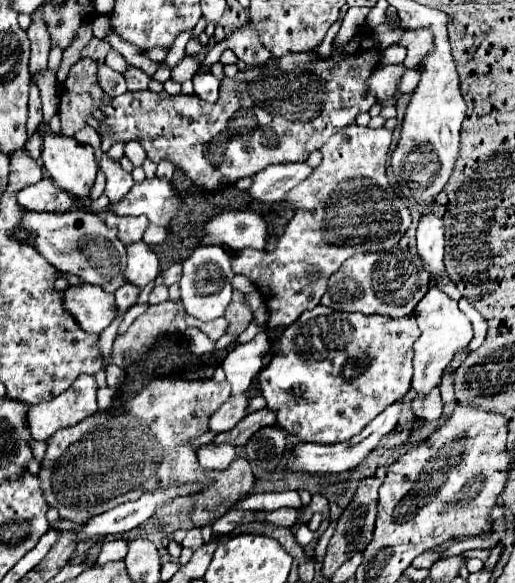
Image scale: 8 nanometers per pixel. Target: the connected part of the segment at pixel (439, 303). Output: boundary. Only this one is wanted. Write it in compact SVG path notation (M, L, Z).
M431 288L427 296L415 308L415 318L421 328L421 336L415 342L415 374L413 374L413 390L417 394L427 394L441 382L441 374L445 366L451 362L453 354L467 346L473 340L473 326L469 318L459 310L457 302L451 300L443 290Z

